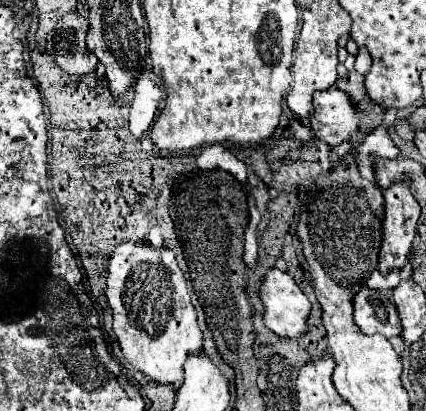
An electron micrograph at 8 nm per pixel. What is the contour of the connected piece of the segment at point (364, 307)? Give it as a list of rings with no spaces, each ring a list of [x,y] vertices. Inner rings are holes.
[[[363,286],[353,298],[353,306],[355,324],[365,334],[383,334],[387,338],[399,336],[399,316],[389,294]]]

